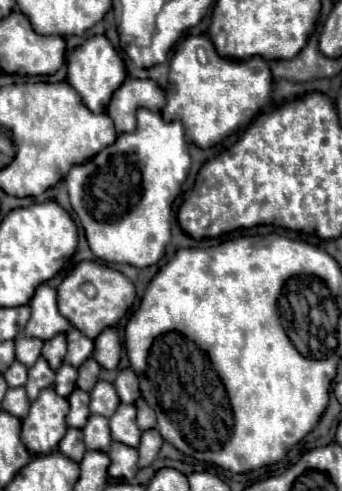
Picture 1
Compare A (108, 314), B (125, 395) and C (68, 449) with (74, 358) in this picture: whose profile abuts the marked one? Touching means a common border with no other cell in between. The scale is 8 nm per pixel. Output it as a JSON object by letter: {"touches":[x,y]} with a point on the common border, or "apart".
{"A":{"touches":[82,333]},"B":"apart","C":"apart"}

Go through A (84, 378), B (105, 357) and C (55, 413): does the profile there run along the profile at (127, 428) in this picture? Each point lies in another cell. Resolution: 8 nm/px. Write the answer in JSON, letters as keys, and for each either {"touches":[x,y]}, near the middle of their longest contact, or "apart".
{"A":"apart","B":"apart","C":"apart"}

